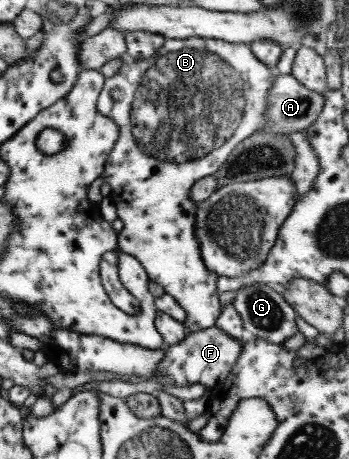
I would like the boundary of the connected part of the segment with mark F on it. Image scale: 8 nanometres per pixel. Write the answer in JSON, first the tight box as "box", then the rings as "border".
{"box":[156,326,242,387],"border":[[[215,326],[196,332],[186,332],[184,338],[176,344],[164,347],[164,357],[160,359],[156,372],[158,384],[168,386],[186,386],[188,384],[202,384],[210,387],[220,383],[232,370],[232,365],[240,357],[242,340],[226,336]]]}

